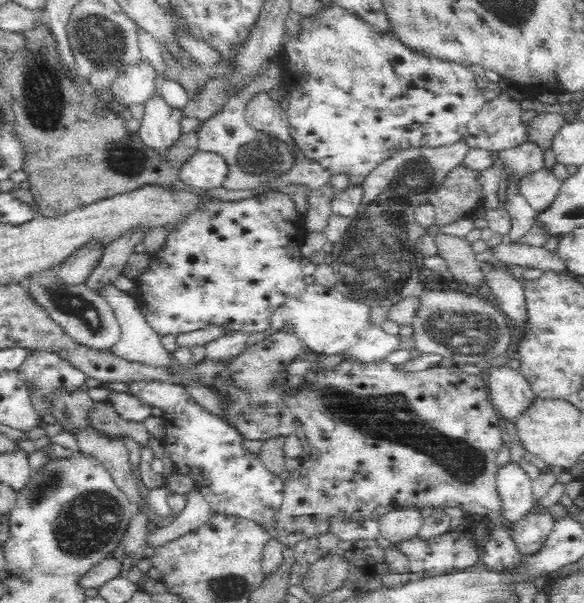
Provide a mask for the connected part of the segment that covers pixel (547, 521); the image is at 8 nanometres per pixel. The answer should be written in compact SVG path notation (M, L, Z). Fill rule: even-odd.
M527 513L510 531L512 540L522 557L532 557L544 549L555 519L552 515Z

